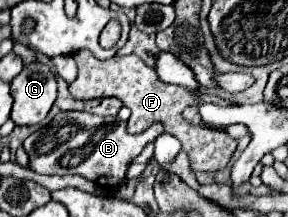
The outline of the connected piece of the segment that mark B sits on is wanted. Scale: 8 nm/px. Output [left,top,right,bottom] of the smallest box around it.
[23,111,163,185]

